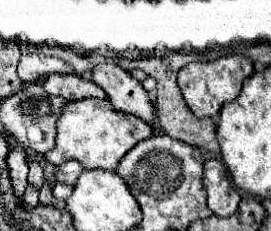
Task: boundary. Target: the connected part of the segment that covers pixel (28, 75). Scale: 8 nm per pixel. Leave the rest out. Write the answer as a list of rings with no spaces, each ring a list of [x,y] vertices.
[[[22,55],[18,63],[18,75],[24,83],[38,83],[40,79],[52,75],[52,73],[70,73],[74,75],[76,71],[72,65],[56,59],[56,57],[46,57],[46,55]]]

